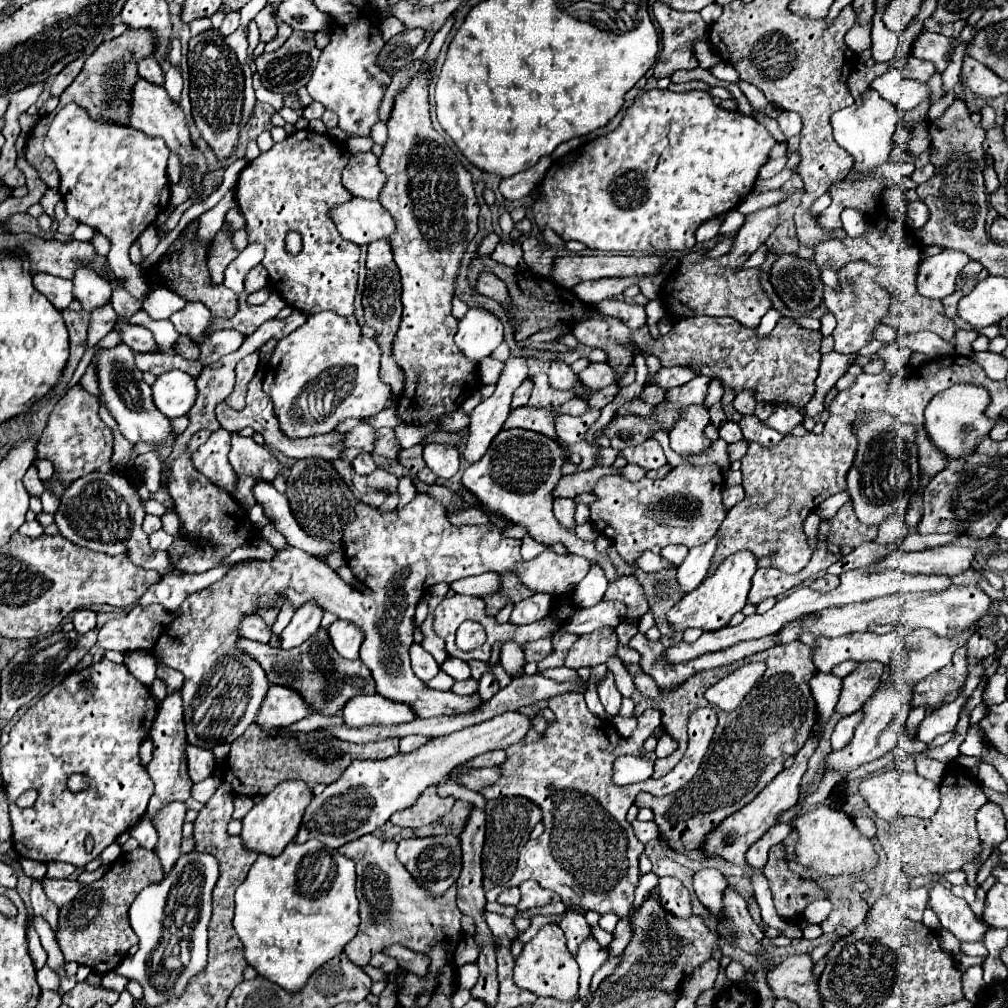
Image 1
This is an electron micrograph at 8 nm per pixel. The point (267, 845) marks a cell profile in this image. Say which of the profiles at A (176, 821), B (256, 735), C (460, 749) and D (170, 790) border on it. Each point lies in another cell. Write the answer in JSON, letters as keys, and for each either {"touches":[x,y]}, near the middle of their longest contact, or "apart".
{"A":"apart","B":{"touches":[290,779]},"C":{"touches":[302,818]},"D":"apart"}

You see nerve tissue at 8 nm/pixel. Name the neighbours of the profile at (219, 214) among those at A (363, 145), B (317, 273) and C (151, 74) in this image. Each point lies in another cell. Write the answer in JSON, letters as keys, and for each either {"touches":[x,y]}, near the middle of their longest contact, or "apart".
{"A":"apart","B":{"touches":[235,197]},"C":"apart"}

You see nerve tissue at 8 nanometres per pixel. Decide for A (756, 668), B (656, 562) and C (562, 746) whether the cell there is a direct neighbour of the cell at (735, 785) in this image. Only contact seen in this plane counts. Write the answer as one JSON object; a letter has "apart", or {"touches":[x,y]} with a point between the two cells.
{"A":{"touches":[752,686]},"B":"apart","C":{"touches":[692,776]}}

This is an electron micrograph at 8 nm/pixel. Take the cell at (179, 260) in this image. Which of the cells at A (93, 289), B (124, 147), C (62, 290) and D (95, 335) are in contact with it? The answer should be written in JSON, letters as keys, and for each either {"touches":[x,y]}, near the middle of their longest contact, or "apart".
{"A":"apart","B":{"touches":[144,279]},"C":"apart","D":"apart"}

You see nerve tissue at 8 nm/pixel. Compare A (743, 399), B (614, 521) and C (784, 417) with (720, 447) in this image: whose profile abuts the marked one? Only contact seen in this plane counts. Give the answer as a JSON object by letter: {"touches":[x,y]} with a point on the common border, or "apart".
{"A":"apart","B":{"touches":[704,465]},"C":"apart"}

